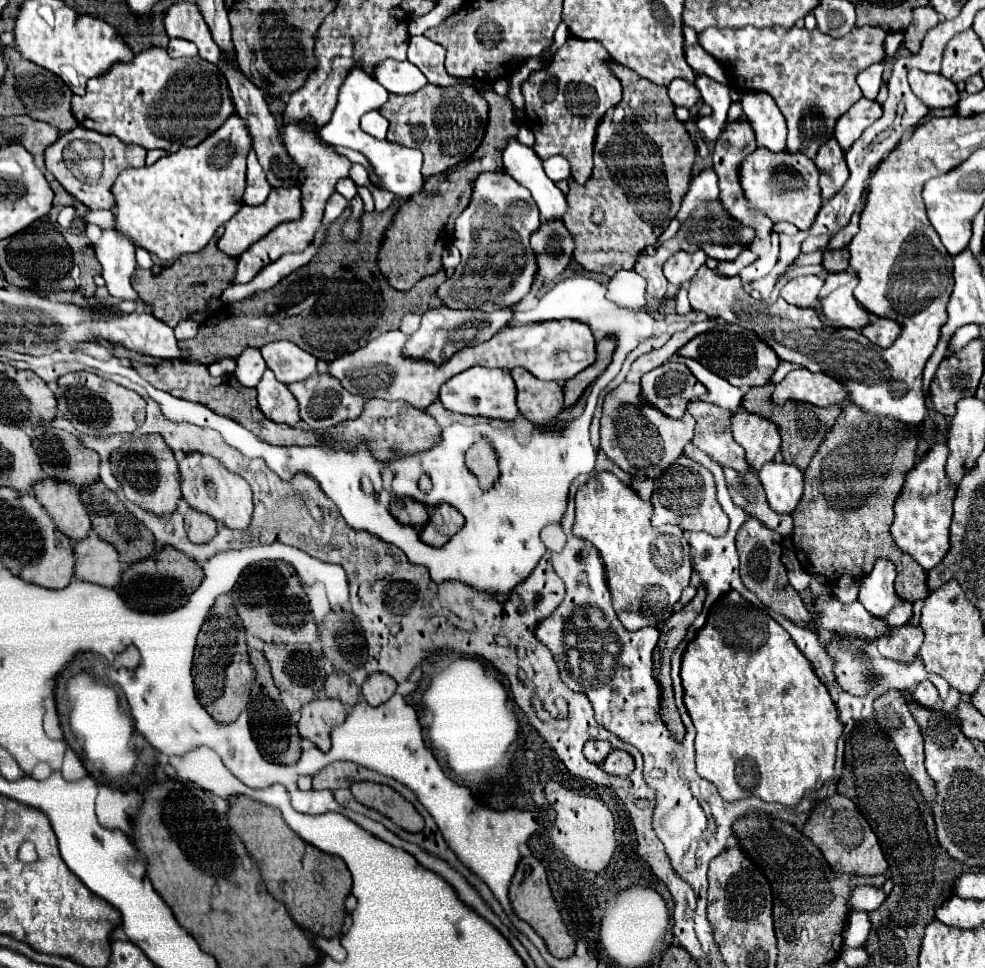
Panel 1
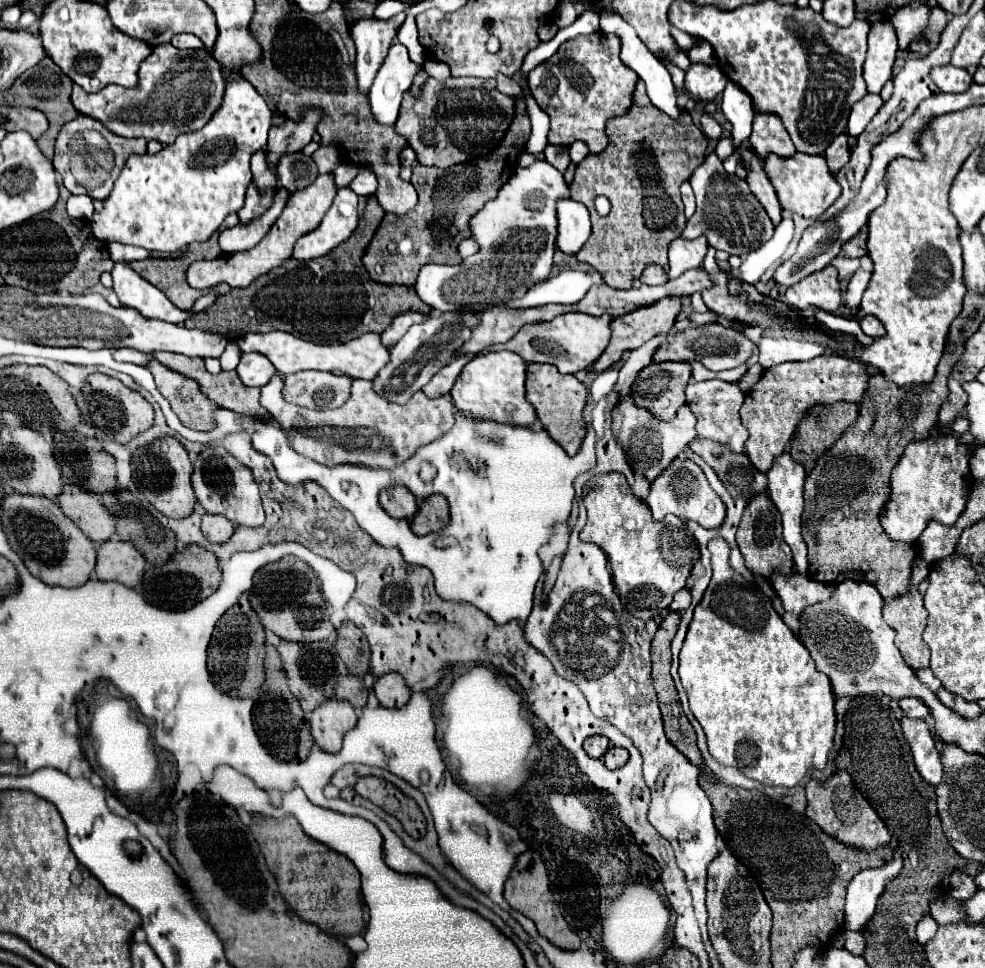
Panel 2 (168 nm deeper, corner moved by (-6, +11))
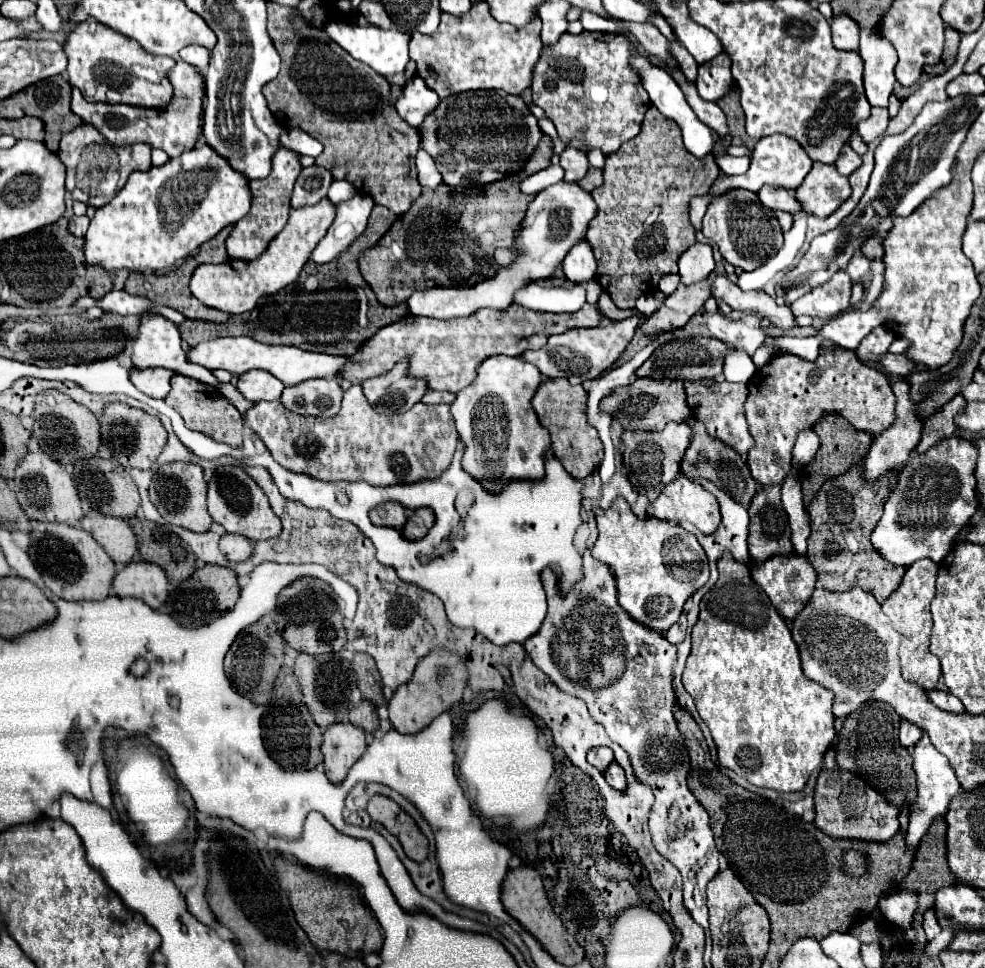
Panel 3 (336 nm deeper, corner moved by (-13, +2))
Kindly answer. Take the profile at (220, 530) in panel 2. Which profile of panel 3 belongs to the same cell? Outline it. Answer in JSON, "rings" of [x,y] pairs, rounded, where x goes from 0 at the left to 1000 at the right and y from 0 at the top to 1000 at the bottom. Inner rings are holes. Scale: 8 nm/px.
{"rings":[[[227,552],[221,560],[223,570],[234,579],[234,581],[246,581],[256,572],[256,560],[248,554],[242,552]]]}

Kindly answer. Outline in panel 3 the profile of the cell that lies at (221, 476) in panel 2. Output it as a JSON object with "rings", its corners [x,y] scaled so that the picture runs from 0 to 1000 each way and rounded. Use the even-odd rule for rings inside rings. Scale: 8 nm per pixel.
{"rings":[[[223,481],[211,498],[211,529],[217,539],[225,541],[229,550],[246,552],[252,558],[272,558],[284,552],[284,535],[276,529],[266,504],[244,481]]]}

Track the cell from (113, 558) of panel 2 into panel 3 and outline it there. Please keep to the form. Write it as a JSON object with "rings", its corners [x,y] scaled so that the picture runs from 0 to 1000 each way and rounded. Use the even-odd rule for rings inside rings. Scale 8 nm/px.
{"rings":[[[132,581],[118,591],[114,612],[122,618],[134,616],[152,628],[162,628],[173,612],[173,601],[160,583]]]}

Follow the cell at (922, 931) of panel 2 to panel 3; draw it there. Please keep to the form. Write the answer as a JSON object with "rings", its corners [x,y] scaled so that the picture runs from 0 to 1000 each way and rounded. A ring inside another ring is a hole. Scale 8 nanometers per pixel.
{"rings":[[[944,938],[938,942],[938,963],[942,967],[942,971],[946,971],[952,963],[954,963],[954,955],[952,955],[952,948],[950,948],[950,942]]]}

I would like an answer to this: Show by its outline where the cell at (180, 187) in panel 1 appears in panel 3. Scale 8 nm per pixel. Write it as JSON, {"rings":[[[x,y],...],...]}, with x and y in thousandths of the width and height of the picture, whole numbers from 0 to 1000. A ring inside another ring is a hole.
{"rings":[[[203,149],[191,157],[185,157],[181,163],[173,163],[164,171],[154,171],[148,178],[134,178],[126,194],[116,202],[114,209],[97,217],[97,223],[91,227],[87,240],[85,264],[93,275],[104,275],[108,279],[128,277],[134,281],[144,279],[166,279],[175,277],[179,271],[199,262],[201,256],[215,248],[231,231],[240,231],[254,219],[256,198],[254,186],[250,186],[242,176],[221,161],[211,149]]]}

